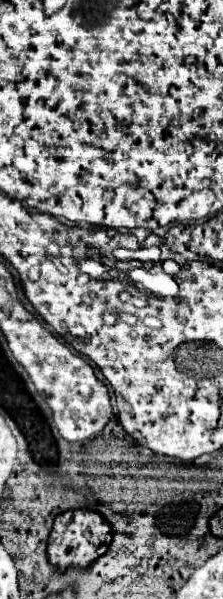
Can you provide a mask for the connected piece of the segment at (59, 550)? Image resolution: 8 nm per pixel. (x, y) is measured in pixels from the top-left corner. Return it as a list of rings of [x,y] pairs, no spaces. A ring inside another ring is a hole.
[[[88,508],[66,510],[58,514],[54,520],[54,528],[48,540],[48,558],[60,570],[66,570],[68,566],[88,566],[108,550],[110,542],[112,542],[112,526],[100,512]]]

